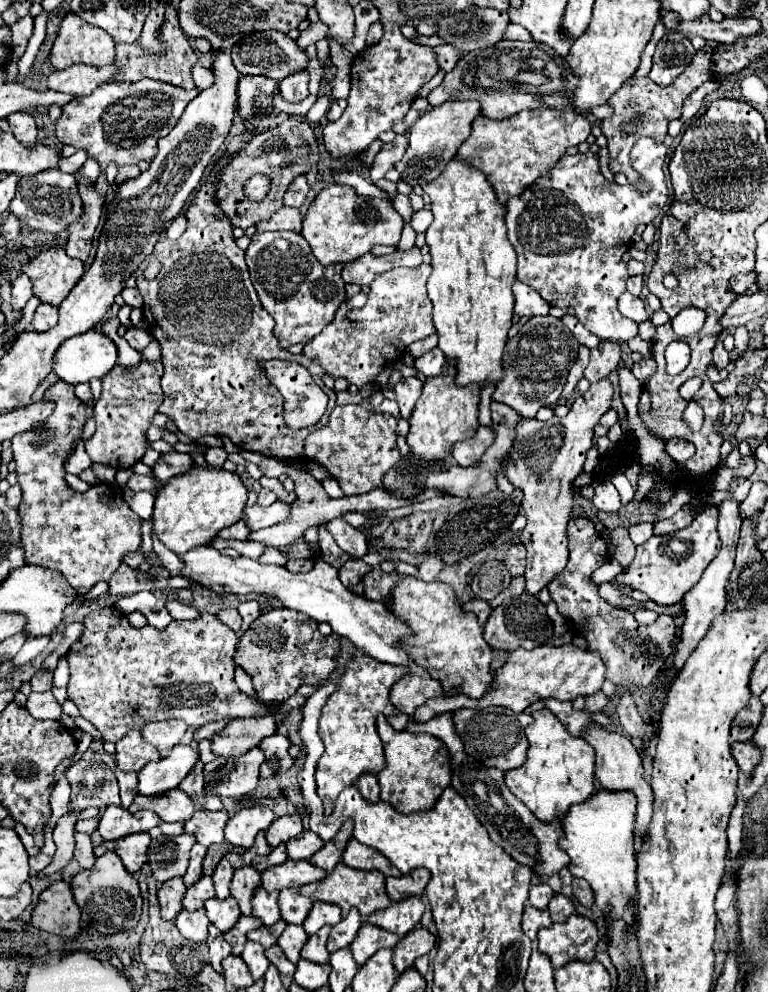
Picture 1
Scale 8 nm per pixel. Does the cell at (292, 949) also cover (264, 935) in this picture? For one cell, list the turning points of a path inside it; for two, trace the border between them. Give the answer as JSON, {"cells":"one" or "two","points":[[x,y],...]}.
{"cells":"two","points":[[277,943],[279,936],[281,936],[281,934],[285,931],[285,928],[287,927],[288,923]]}

